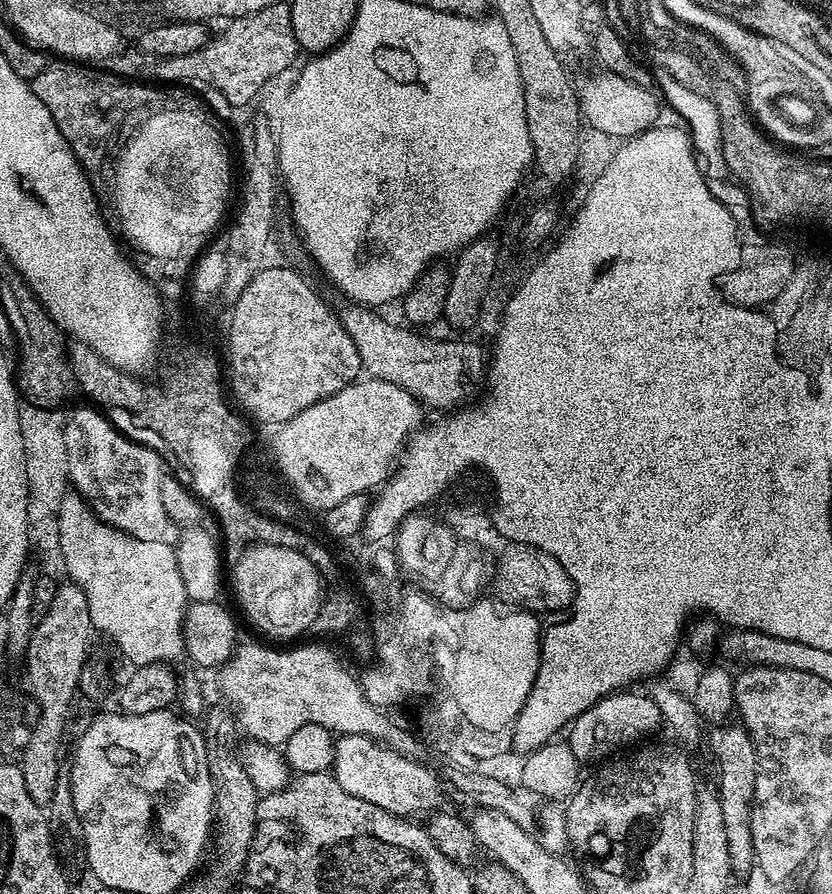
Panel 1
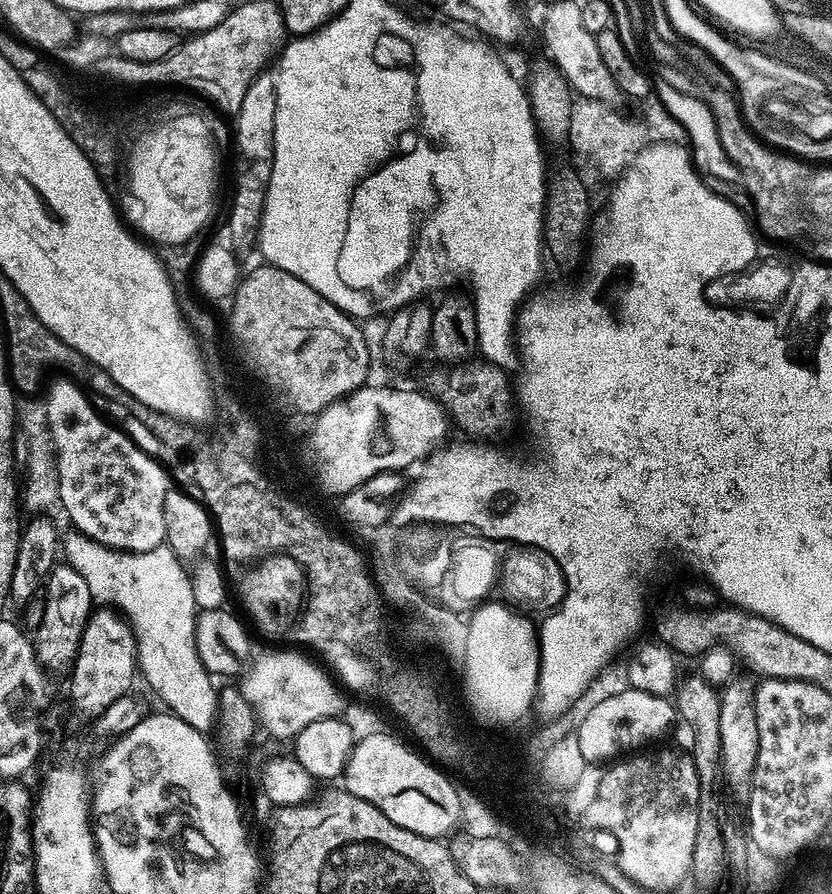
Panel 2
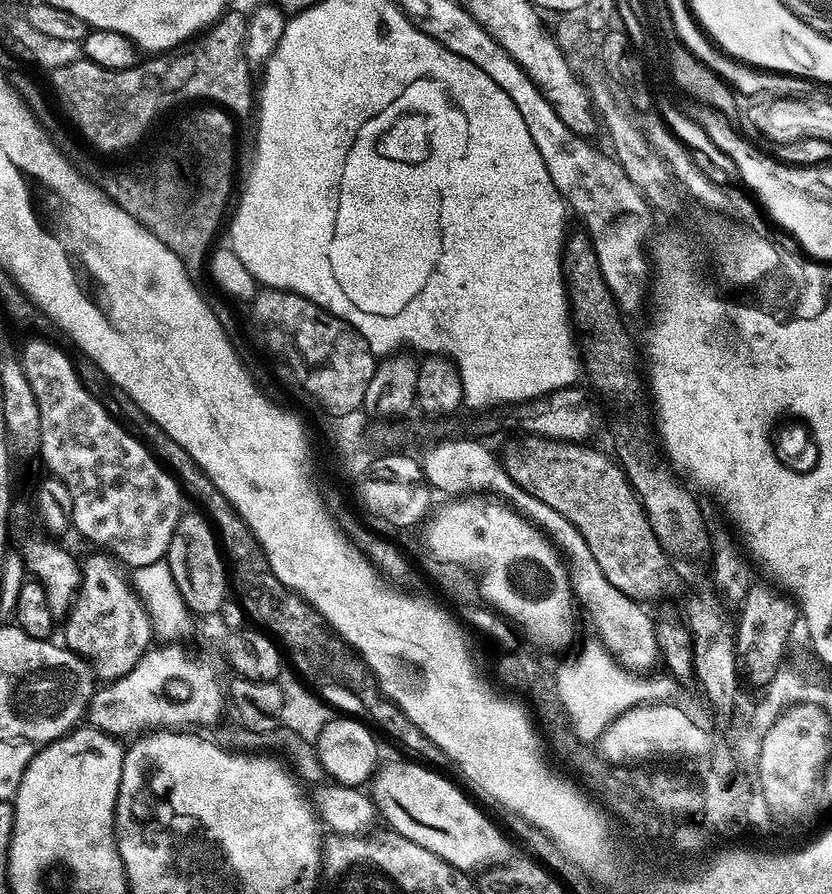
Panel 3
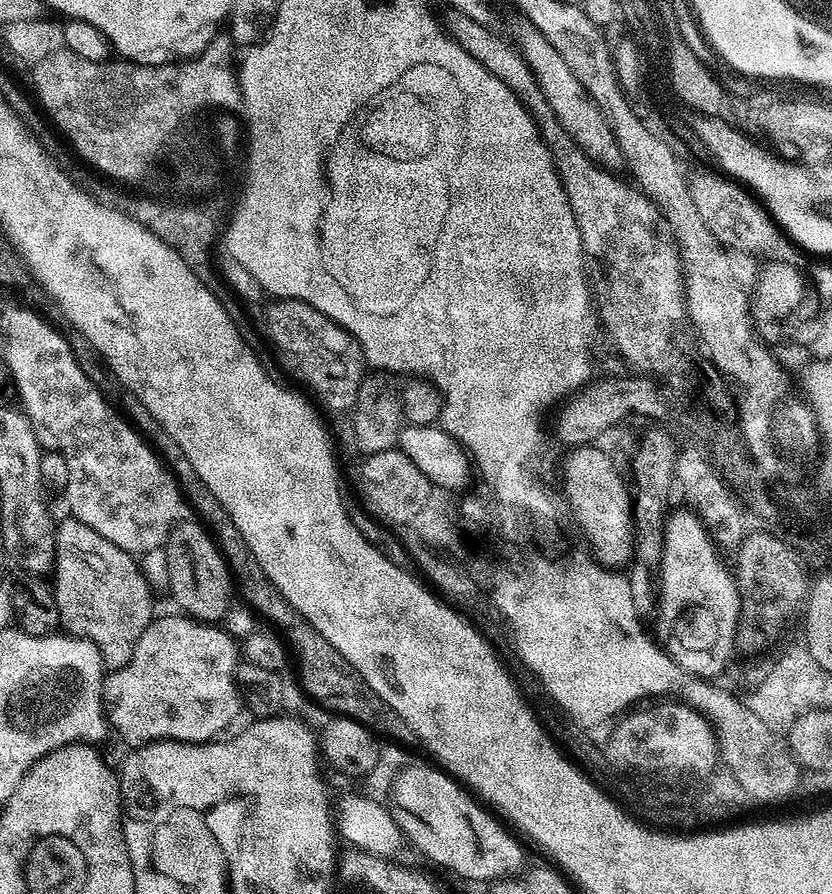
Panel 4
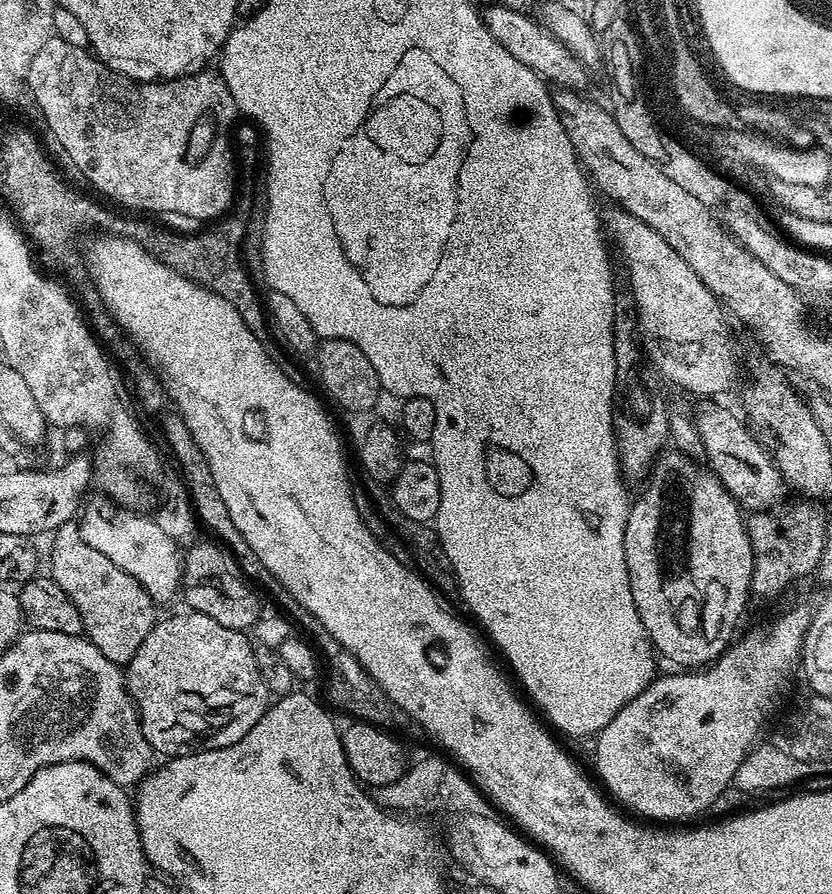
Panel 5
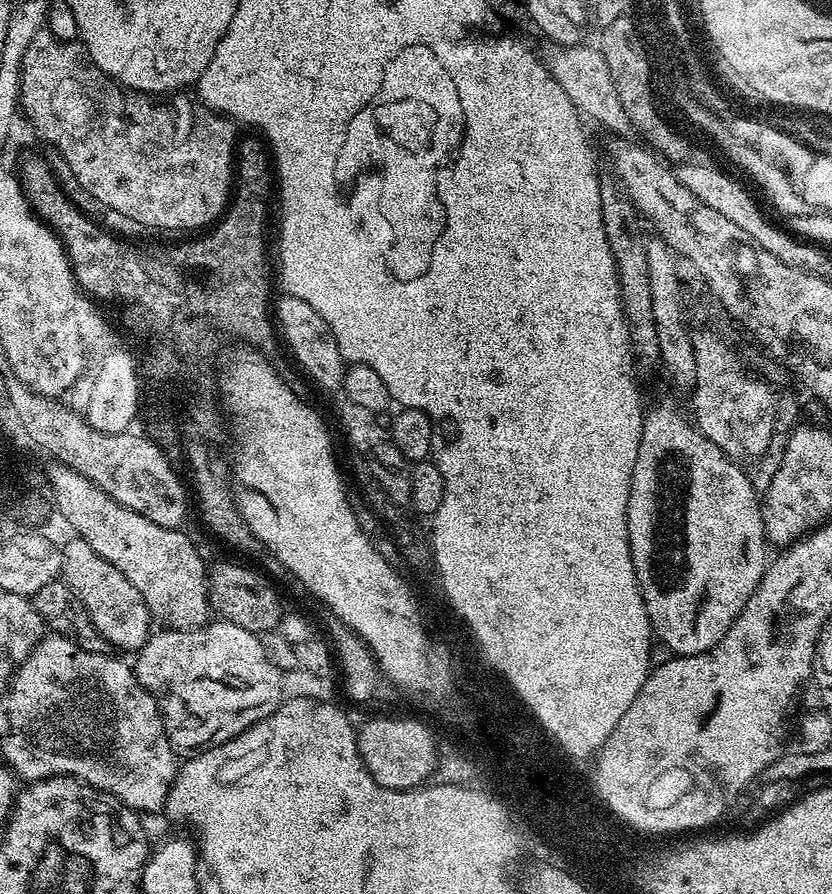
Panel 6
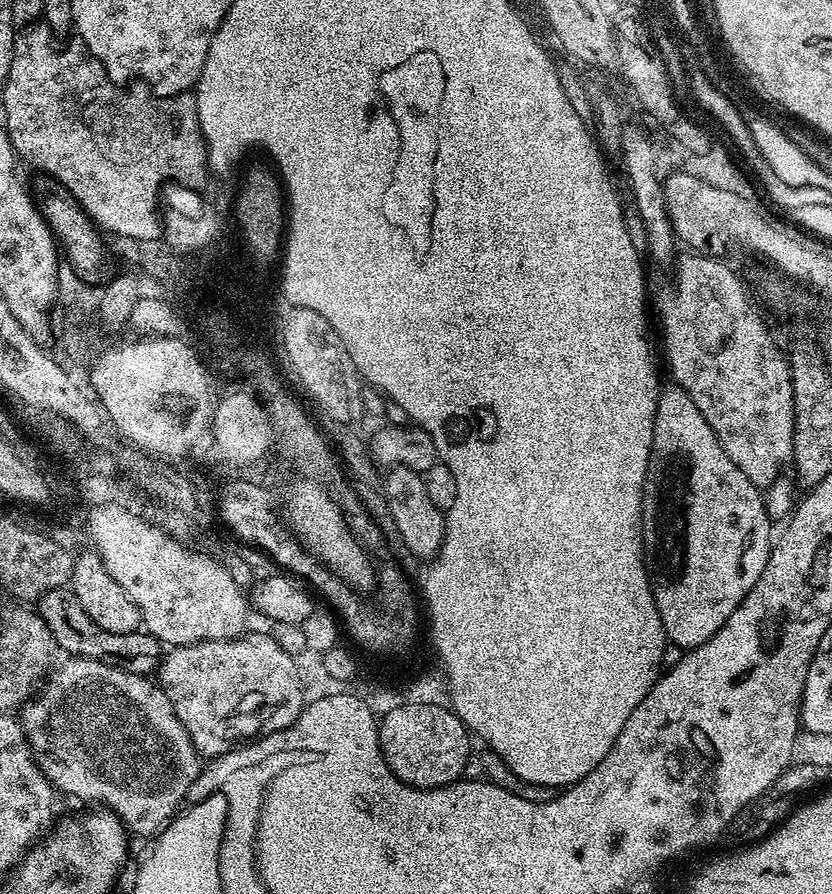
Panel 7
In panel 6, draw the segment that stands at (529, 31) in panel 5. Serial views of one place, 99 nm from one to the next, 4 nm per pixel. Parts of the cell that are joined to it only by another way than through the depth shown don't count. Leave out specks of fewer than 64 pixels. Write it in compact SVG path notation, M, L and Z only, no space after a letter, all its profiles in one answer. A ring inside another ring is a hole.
M587 43L574 45L552 46L548 53L543 53L542 59L548 65L548 73L566 90L566 98L589 121L597 120L604 128L613 132L613 137L628 138L634 129L626 110L622 108L622 98L614 86L614 78L610 78L610 70L606 66L606 58L600 53L599 47L587 48Z

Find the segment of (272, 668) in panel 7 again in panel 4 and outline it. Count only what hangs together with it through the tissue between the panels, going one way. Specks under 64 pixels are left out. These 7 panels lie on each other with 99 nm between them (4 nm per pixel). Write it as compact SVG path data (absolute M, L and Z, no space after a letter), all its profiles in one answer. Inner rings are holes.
M183 614L176 616L164 616L153 619L148 629L138 638L138 646L126 666L109 671L104 678L104 711L108 717L111 727L124 738L128 746L139 746L141 744L153 744L156 740L181 740L184 744L207 744L223 737L228 727L235 722L242 712L242 689L238 679L238 669L242 664L242 652L238 647L238 641L231 636L223 627L213 626L202 620L193 620L192 617Z

